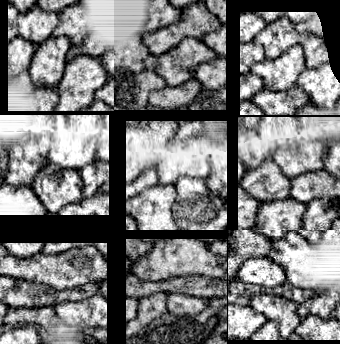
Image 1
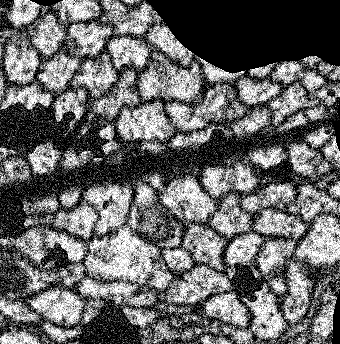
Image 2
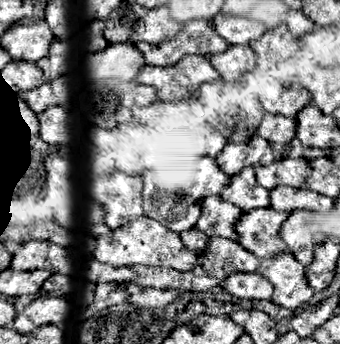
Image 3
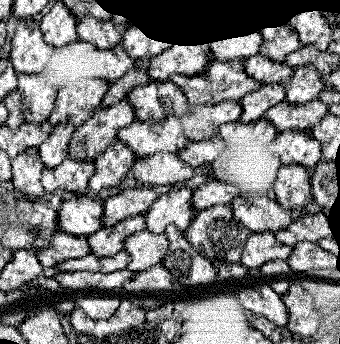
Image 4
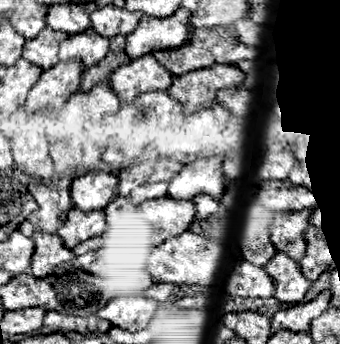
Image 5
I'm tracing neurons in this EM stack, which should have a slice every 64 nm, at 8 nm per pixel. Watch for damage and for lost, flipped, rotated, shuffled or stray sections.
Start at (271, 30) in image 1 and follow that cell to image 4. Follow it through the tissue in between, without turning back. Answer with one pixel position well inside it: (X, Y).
(305, 86)

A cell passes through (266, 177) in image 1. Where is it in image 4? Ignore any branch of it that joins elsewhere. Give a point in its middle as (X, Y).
(258, 249)

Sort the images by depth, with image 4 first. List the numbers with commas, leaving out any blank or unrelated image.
4, 5, 2, 3, 1

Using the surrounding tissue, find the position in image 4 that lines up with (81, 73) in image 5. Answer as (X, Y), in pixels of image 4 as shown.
(103, 86)

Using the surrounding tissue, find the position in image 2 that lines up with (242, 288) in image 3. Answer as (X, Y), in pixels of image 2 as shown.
(211, 308)

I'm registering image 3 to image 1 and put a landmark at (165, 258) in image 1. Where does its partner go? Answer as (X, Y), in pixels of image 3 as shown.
(129, 245)

